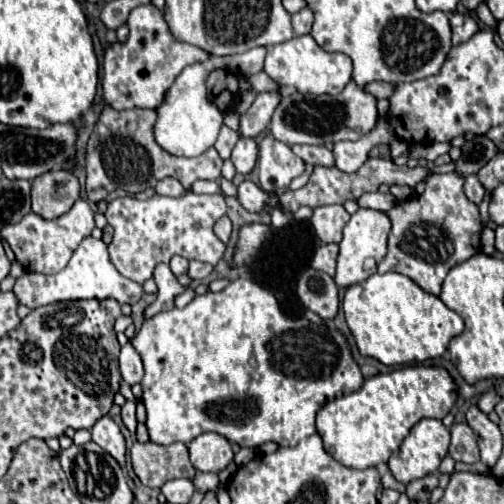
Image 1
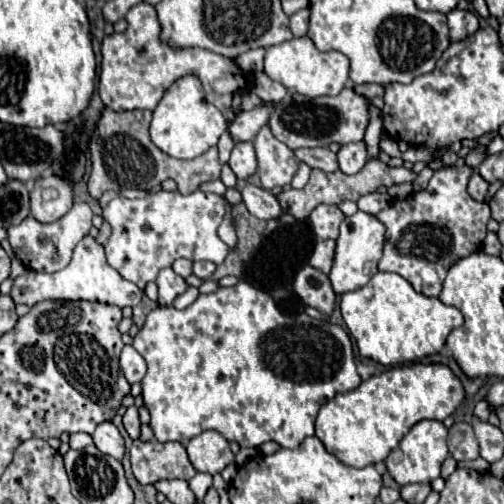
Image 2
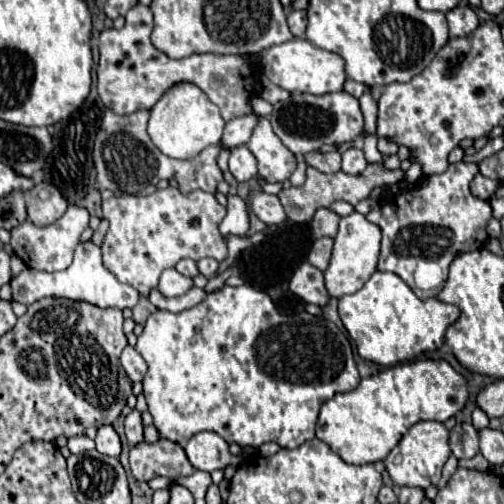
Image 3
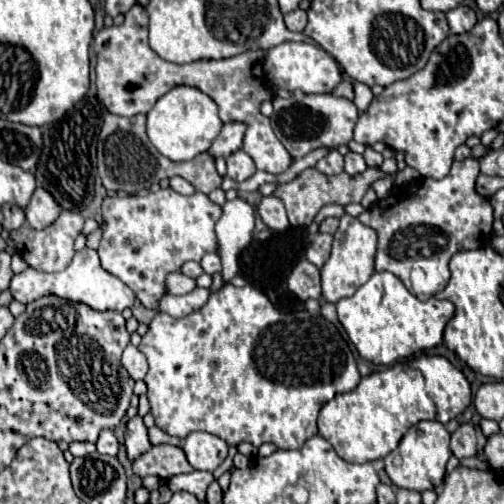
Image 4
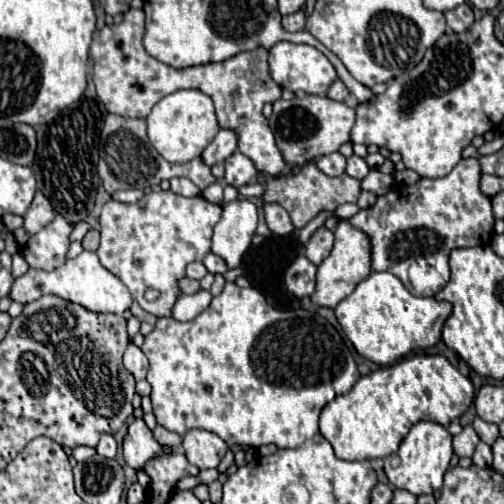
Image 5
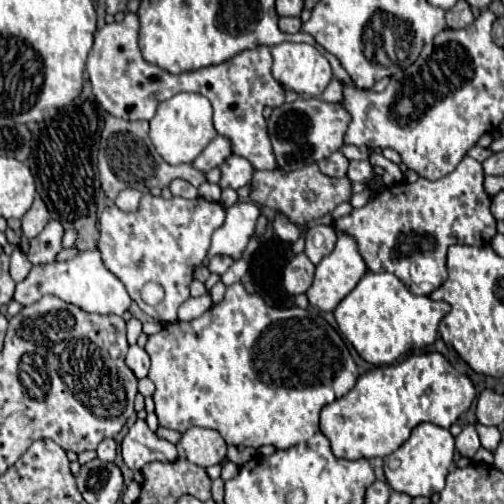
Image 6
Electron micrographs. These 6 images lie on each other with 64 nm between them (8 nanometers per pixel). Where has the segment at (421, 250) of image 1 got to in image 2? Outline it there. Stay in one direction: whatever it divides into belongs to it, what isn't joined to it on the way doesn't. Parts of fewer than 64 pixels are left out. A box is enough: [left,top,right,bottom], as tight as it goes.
[376,166,490,296]

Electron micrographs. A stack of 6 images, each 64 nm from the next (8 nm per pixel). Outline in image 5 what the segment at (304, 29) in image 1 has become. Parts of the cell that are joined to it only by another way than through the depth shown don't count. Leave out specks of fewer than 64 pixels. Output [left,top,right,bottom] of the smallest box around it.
[282,12,306,32]

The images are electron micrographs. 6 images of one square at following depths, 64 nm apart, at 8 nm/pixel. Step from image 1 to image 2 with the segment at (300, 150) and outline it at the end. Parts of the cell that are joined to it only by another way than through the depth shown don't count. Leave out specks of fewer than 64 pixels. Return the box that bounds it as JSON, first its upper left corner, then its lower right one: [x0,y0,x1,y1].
[294,148,338,172]

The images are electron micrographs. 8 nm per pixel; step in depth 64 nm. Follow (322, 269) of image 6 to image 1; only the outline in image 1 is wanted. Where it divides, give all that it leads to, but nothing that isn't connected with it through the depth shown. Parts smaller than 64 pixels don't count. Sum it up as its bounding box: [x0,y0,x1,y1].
[334,208,390,288]

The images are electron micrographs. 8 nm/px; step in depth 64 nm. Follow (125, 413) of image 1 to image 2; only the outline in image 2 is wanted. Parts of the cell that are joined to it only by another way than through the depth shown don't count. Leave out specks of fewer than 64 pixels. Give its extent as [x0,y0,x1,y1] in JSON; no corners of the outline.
[124,406,140,440]

